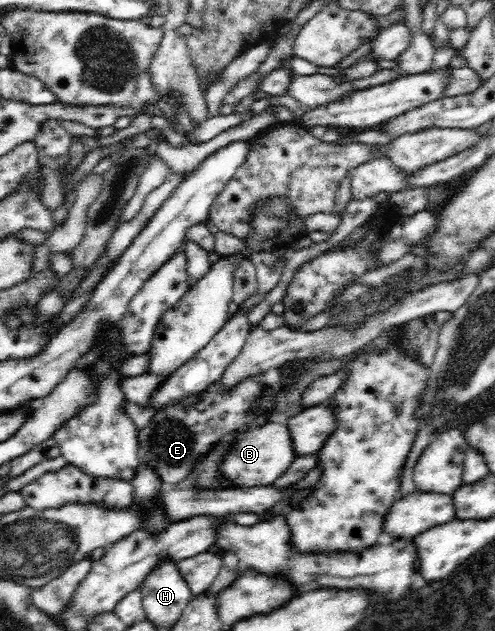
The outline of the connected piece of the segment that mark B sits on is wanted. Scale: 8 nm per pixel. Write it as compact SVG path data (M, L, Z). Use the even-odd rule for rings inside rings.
M264 423L236 431L232 435L226 453L218 464L218 471L225 487L233 489L265 487L279 478L295 458L286 425Z

